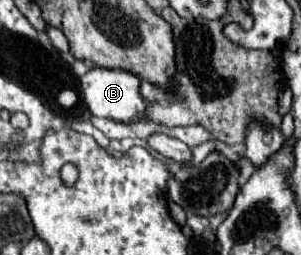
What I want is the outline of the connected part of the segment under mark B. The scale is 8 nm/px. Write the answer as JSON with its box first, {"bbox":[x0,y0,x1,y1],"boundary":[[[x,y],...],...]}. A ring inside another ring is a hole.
{"bbox":[81,67,145,121],"boundary":[[[93,67],[89,69],[83,79],[81,79],[81,91],[83,91],[83,101],[89,107],[89,111],[97,117],[111,117],[113,121],[135,121],[141,119],[145,101],[141,99],[139,93],[139,77],[135,77],[129,71],[117,71],[117,69],[103,69],[103,67]]]}

